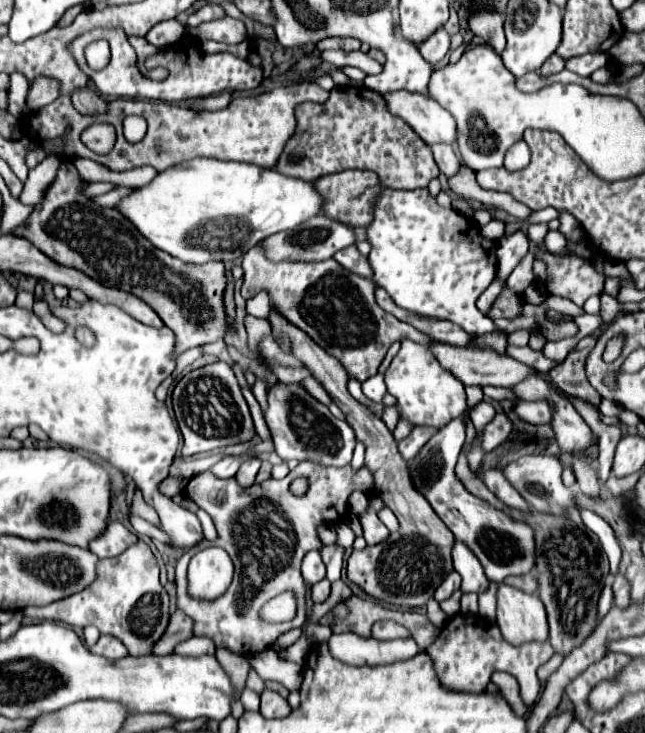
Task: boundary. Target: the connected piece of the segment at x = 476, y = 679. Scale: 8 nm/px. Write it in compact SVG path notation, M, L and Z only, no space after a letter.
M457 613L455 617L451 617L451 621L447 621L443 625L437 639L427 647L427 653L431 655L437 677L441 679L441 683L445 687L481 693L481 691L485 691L485 687L495 671L507 671L519 681L523 703L527 707L533 707L541 693L541 681L537 677L537 669L539 669L539 665L549 661L549 657L555 651L549 641L543 641L543 643L531 641L531 643L523 643L521 647L509 645L501 637L497 625L491 625L489 621L481 619L479 615Z

